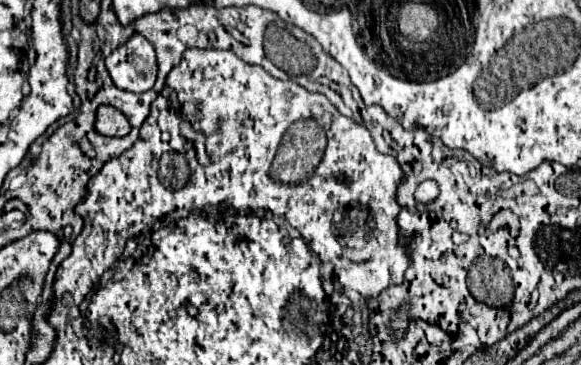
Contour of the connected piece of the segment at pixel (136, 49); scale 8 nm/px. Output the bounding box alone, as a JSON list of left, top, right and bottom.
[107,33,157,93]

